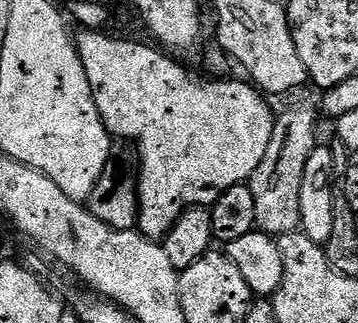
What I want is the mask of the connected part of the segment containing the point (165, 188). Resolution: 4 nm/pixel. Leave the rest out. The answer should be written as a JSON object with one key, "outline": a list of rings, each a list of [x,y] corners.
{"outline":[[[82,29],[75,38],[77,51],[107,132],[122,143],[132,144],[137,151],[136,229],[161,240],[184,210],[212,207],[227,188],[248,183],[267,152],[267,144],[271,144],[275,110],[269,107],[270,99],[248,80],[200,82],[191,71],[172,62],[164,49],[148,41],[128,42],[125,38],[108,38],[107,34]]]}

